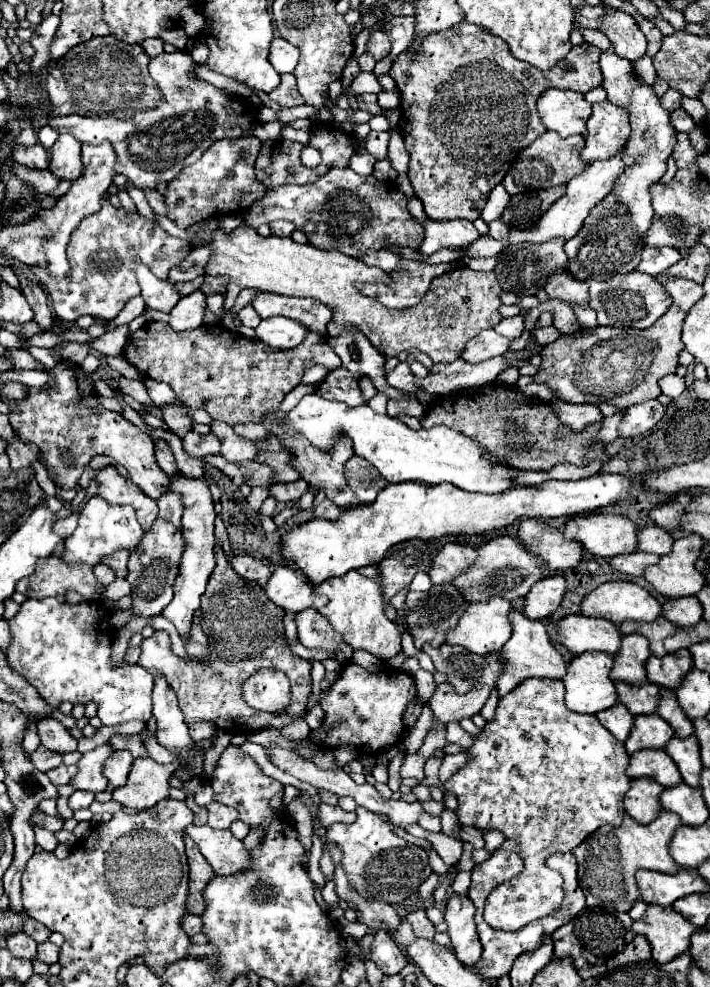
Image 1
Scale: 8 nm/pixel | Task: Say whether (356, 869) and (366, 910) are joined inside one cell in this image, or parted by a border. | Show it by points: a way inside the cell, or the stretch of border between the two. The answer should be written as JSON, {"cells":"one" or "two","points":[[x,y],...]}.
{"cells":"two","points":[[328,841],[339,846],[342,853],[342,866],[347,874],[347,879],[350,881],[351,887],[362,898],[372,902],[383,902],[397,908]]}

